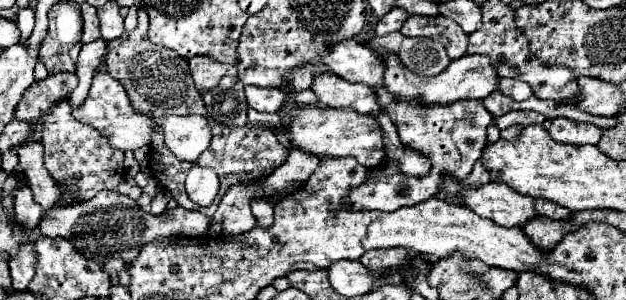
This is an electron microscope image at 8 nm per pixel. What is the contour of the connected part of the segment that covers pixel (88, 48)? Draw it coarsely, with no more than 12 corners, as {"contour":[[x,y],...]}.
{"contour":[[106,41],[82,43],[76,61],[78,87],[72,107],[86,99],[92,77],[106,55]]}

